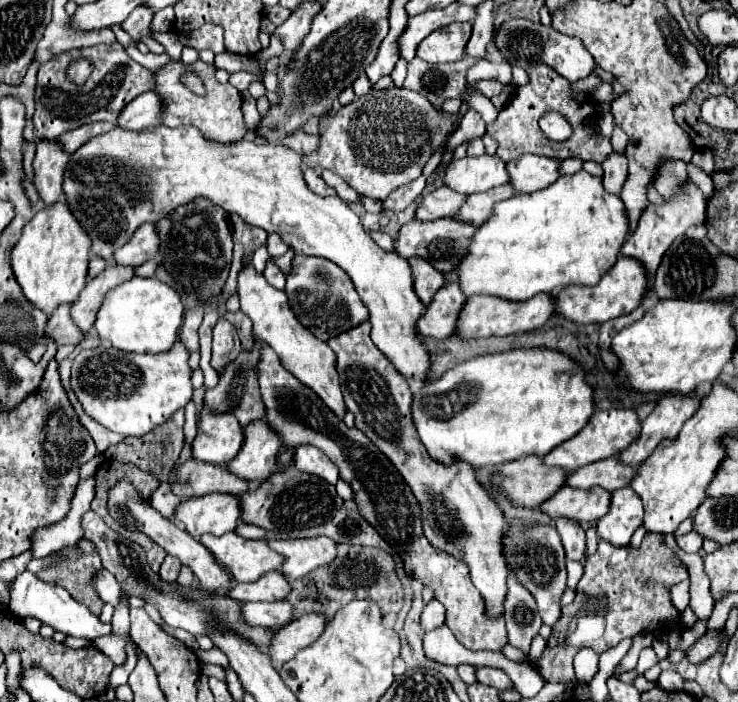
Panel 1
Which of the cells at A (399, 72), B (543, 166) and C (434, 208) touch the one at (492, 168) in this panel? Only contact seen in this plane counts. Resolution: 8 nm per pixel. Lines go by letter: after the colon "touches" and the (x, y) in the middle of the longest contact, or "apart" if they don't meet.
A: apart
B: touches (507, 173)
C: touches (454, 191)

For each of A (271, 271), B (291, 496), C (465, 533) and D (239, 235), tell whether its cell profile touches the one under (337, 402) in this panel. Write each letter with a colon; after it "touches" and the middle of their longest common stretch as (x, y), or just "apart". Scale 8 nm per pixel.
A: touches (271, 284)
B: apart
C: touches (337, 374)
D: touches (239, 272)

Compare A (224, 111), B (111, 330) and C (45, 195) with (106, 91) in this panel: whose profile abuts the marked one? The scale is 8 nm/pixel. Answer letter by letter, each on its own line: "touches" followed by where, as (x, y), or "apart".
A: touches (152, 81)
B: apart
C: touches (46, 139)

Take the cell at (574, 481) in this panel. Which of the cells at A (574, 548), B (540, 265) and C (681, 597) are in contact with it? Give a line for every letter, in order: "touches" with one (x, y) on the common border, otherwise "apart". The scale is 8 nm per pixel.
A: apart
B: apart
C: apart

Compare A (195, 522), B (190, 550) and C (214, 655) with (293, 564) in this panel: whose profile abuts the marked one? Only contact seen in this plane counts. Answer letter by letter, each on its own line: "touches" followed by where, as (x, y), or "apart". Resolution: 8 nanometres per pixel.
A: apart
B: apart
C: apart

